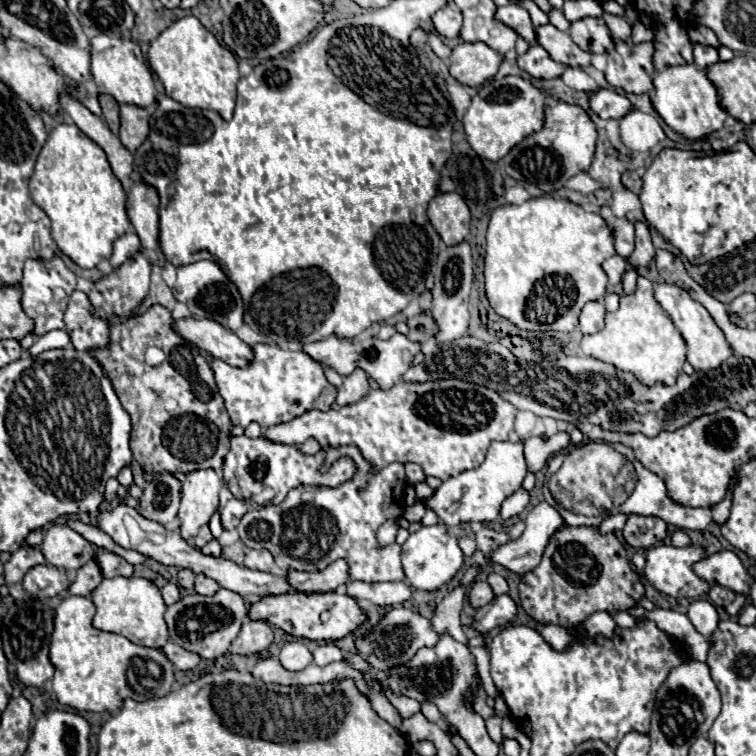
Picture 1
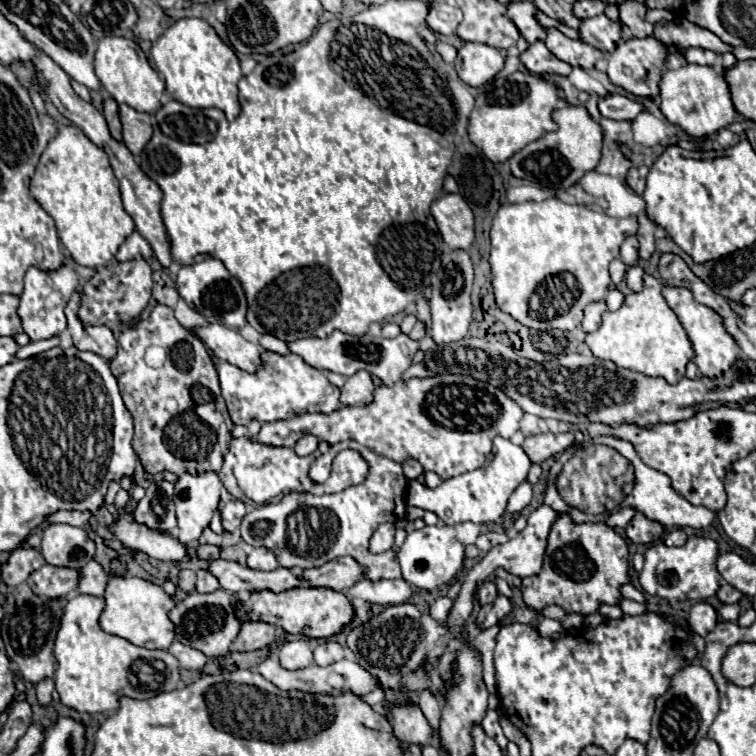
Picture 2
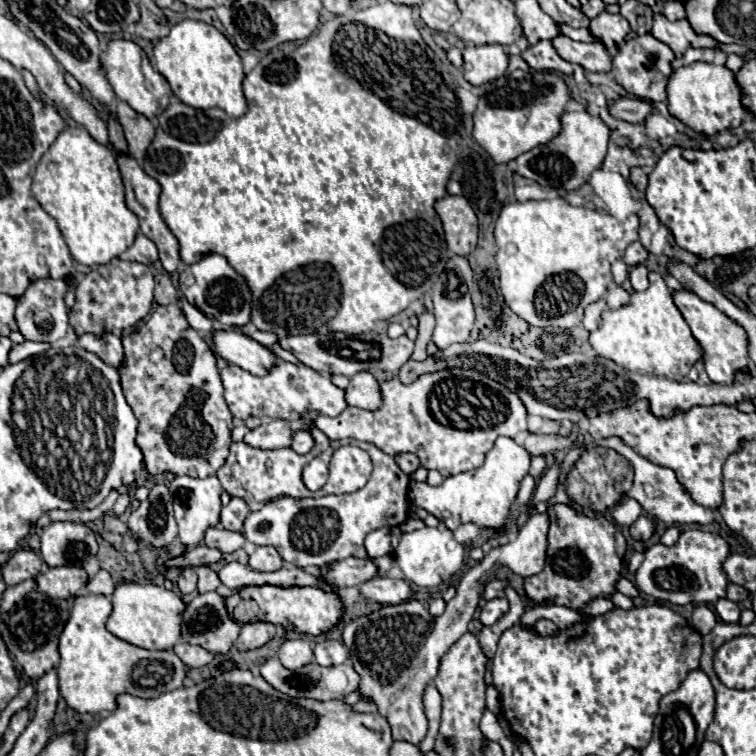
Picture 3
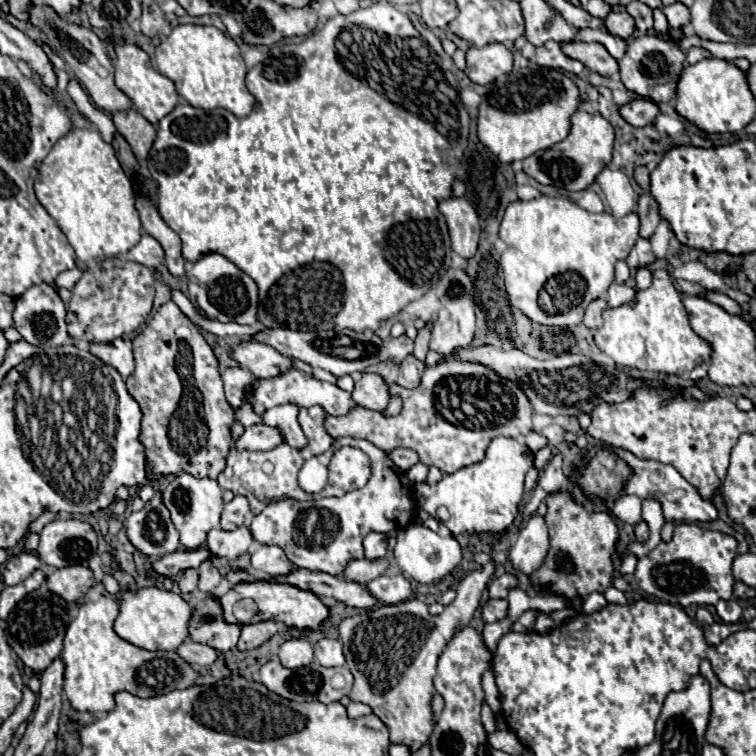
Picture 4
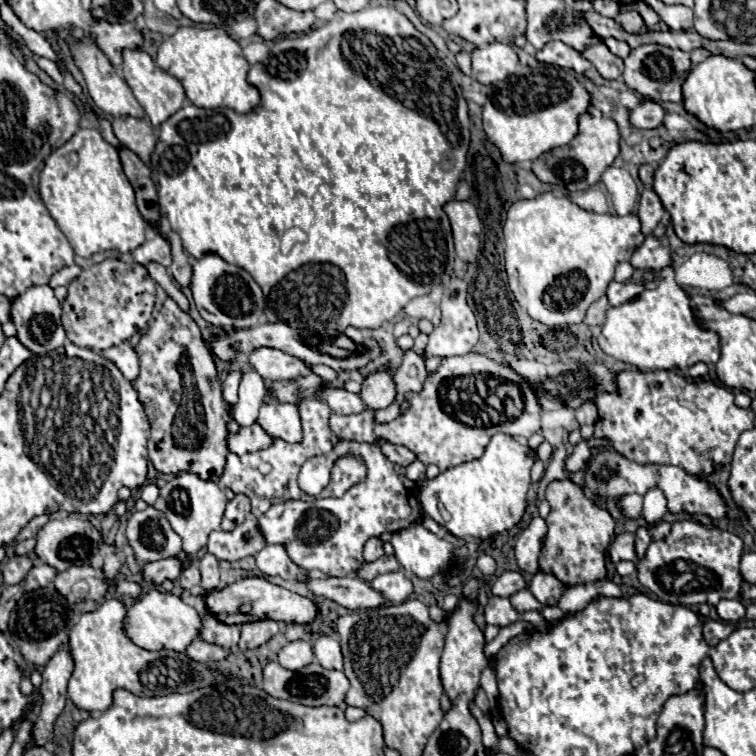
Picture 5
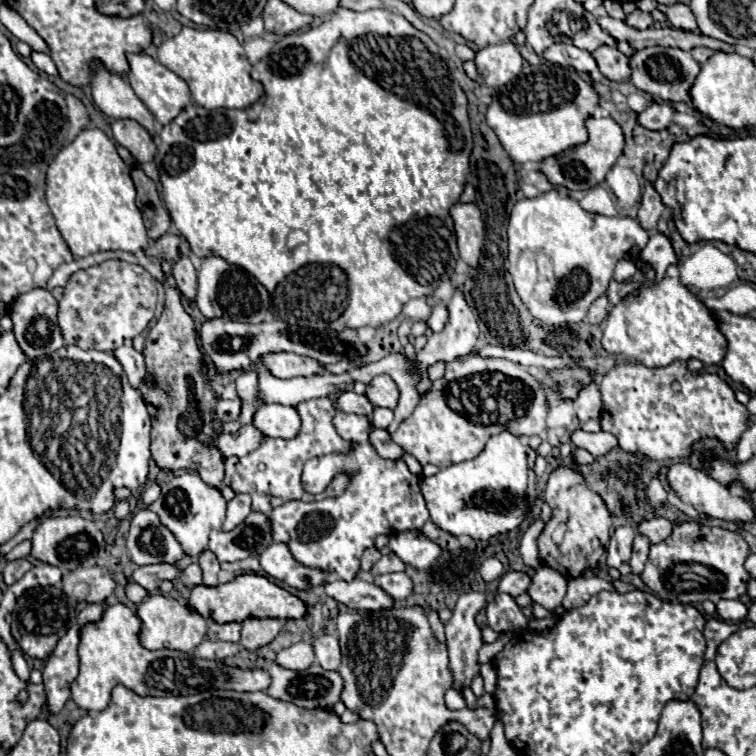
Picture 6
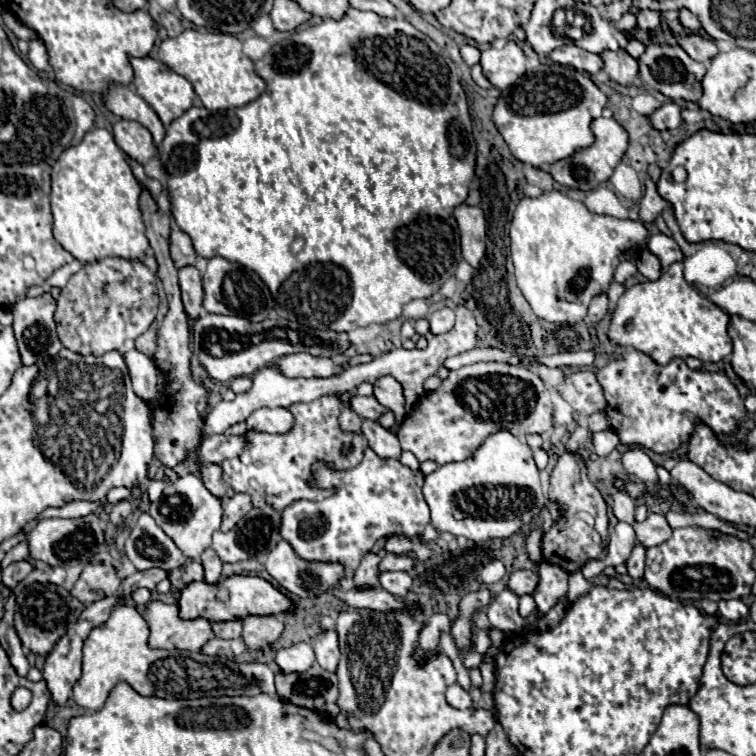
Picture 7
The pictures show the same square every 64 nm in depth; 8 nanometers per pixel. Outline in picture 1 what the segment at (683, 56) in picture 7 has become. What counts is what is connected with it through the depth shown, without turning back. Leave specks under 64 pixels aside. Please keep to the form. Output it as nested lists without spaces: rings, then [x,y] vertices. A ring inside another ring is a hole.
[[[616,40],[614,54],[608,56],[606,80],[614,88],[632,94],[650,94],[654,90],[654,42],[622,42]]]

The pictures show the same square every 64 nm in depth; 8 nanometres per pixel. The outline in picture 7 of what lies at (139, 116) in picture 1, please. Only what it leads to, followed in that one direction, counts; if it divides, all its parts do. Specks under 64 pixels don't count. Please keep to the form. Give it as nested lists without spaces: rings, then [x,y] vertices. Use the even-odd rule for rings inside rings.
[[[118,120],[114,124],[114,140],[132,160],[136,160],[142,166],[156,152],[152,134],[142,124],[132,120]]]

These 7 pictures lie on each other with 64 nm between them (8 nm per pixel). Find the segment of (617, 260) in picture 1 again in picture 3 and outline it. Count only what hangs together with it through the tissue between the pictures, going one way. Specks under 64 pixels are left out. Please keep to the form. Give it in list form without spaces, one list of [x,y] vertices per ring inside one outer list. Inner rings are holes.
[[[616,260],[616,262],[612,264],[612,274],[614,274],[614,282],[616,282],[616,284],[622,284],[624,280],[628,280],[630,270],[628,270],[628,266],[626,266],[622,260]]]

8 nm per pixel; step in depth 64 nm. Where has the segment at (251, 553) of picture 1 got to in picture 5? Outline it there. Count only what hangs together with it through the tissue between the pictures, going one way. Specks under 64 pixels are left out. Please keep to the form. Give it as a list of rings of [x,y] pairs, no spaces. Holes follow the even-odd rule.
[[[268,544],[264,550],[256,554],[256,566],[266,576],[280,576],[290,582],[306,582],[308,572],[304,572],[298,564],[294,564],[282,544]]]

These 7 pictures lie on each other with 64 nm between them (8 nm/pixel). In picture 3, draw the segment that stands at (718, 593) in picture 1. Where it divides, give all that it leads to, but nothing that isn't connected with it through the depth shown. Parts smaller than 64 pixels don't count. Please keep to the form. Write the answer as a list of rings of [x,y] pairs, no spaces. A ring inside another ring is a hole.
[[[728,584],[728,594],[726,594],[726,598],[728,600],[732,600],[732,602],[742,602],[742,600],[746,600],[746,598],[750,598],[752,594],[746,590],[746,588],[742,588],[742,586],[738,586],[738,584]]]

